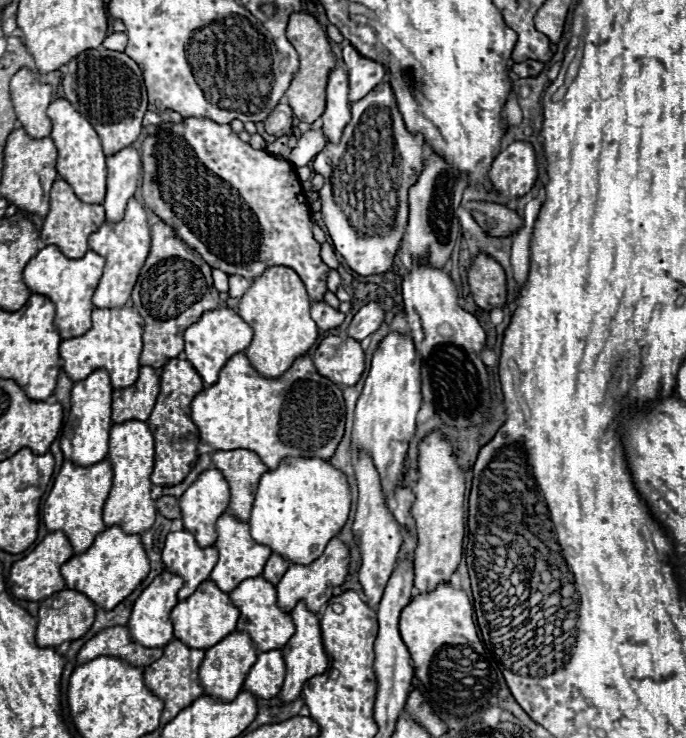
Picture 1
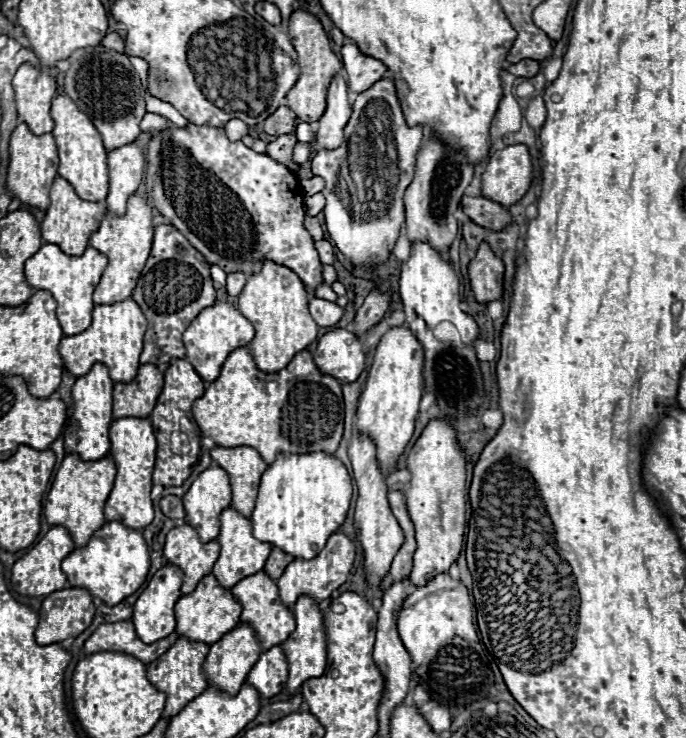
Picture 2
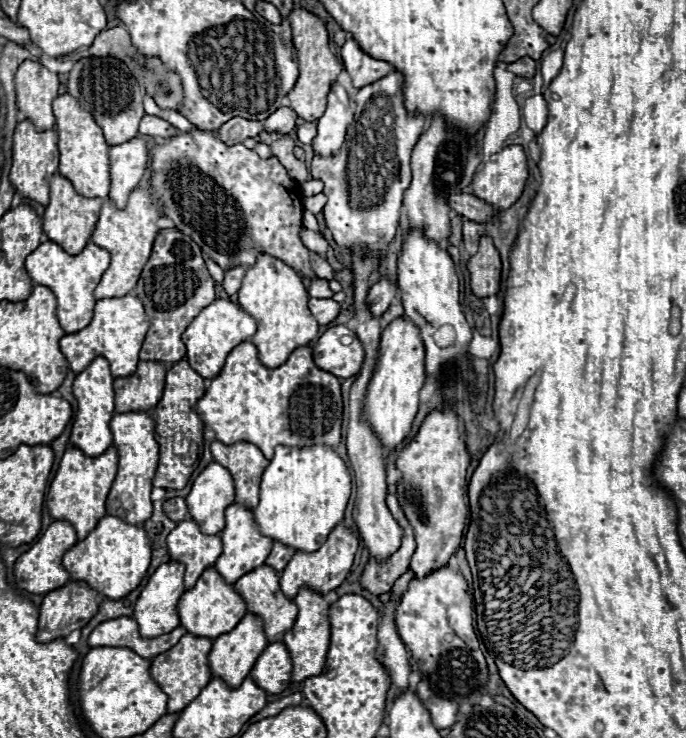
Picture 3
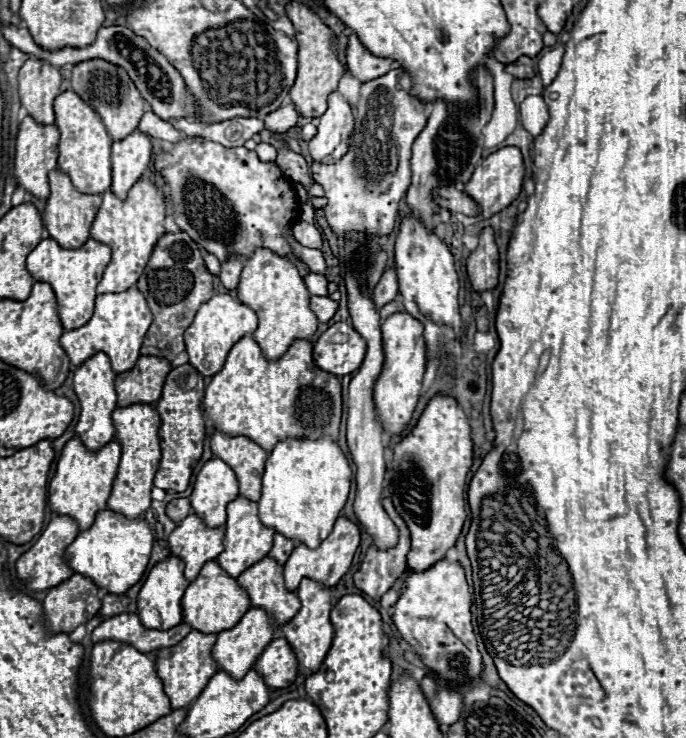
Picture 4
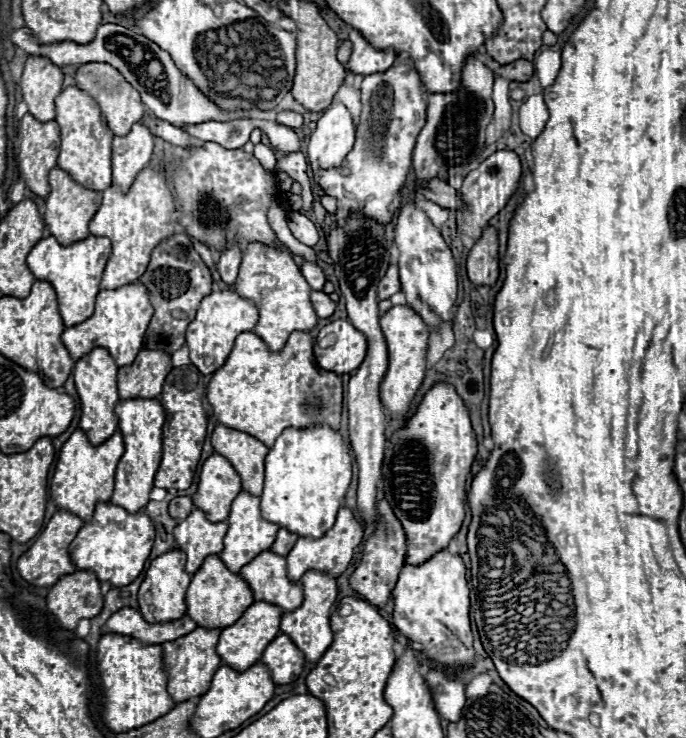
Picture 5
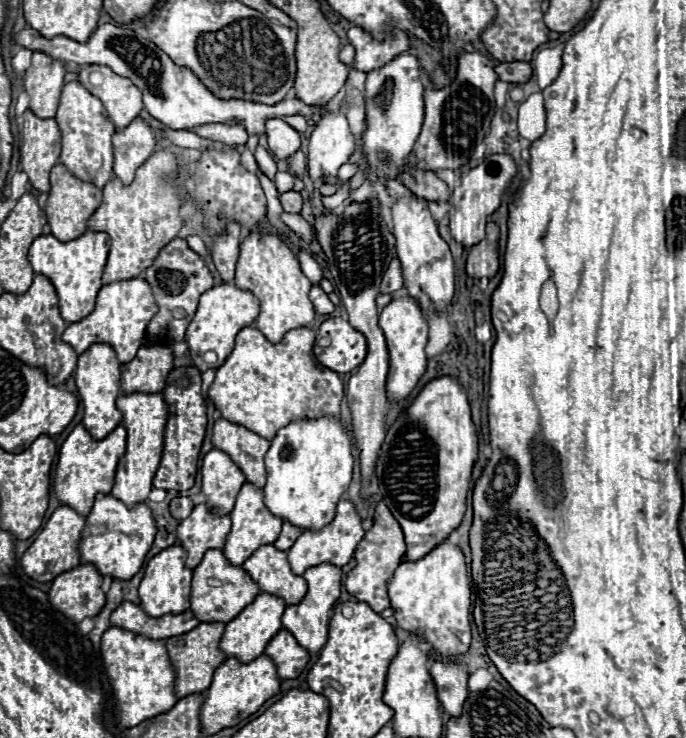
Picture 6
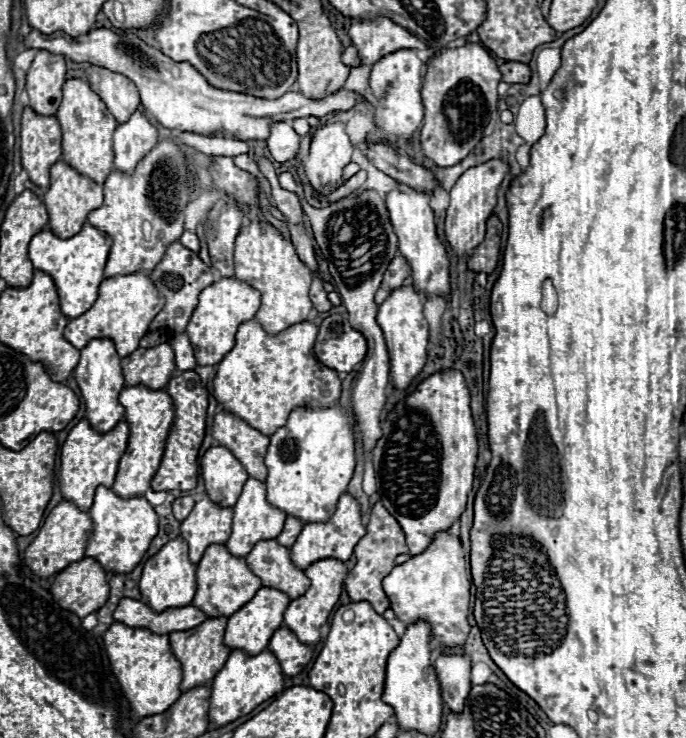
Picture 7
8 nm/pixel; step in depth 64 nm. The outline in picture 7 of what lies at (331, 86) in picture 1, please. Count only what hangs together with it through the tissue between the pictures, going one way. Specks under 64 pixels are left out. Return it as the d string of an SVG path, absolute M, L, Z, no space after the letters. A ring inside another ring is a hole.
M328 122L314 132L310 154L302 160L302 168L320 196L324 196L324 186L336 190L344 184L342 170L350 162L352 152L354 148L342 122Z

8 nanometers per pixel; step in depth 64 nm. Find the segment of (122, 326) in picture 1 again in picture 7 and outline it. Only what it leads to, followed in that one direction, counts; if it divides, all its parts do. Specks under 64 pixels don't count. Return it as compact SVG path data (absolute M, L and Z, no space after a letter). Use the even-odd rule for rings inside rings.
M134 272L126 276L112 276L102 280L100 296L94 306L78 318L72 318L64 330L64 338L82 350L94 338L110 338L116 344L120 358L126 358L138 348L140 338L148 332L150 322L154 316L164 308L164 296L156 290L148 274Z

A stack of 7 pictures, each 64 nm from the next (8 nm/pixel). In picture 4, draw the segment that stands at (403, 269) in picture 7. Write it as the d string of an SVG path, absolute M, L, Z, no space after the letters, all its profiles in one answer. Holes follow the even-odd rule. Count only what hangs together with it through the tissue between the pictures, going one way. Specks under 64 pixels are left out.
M392 268L392 270L386 270L380 282L376 284L376 290L374 290L376 308L382 308L384 304L392 302L396 294L398 294L398 282L396 282L396 270Z

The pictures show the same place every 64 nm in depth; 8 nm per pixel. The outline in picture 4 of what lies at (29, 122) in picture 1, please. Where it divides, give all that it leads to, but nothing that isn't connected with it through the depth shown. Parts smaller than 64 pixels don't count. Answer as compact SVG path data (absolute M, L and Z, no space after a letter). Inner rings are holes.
M30 58L18 74L18 94L22 106L40 124L54 122L54 98L60 94L60 70L44 60Z

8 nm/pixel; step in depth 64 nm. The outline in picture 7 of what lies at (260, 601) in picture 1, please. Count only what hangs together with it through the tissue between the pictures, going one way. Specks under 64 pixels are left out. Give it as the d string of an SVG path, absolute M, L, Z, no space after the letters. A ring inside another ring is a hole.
M260 540L246 556L246 562L252 572L262 578L264 586L286 592L290 600L302 596L310 588L304 570L292 562L290 548L276 540Z

